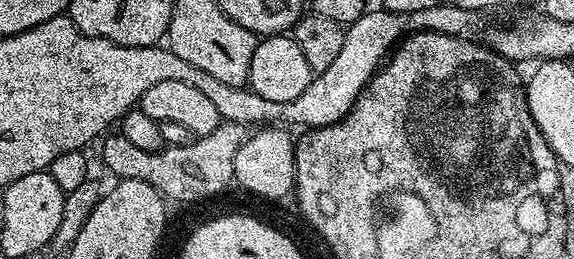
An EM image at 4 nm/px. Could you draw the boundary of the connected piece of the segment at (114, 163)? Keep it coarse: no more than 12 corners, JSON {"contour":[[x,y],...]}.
{"contour":[[245,125],[140,151],[103,136],[102,161],[171,202],[206,201],[234,181]]}

